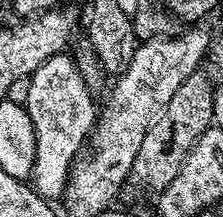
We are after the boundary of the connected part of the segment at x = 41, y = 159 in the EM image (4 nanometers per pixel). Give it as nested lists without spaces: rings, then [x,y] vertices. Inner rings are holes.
[[[64,52],[45,60],[45,64],[31,74],[25,107],[30,129],[35,129],[35,163],[30,181],[35,191],[48,200],[62,199],[67,178],[71,175],[71,166],[80,157],[97,121],[97,104],[95,106],[91,99],[94,98],[93,92],[85,84],[76,59],[69,55]]]

